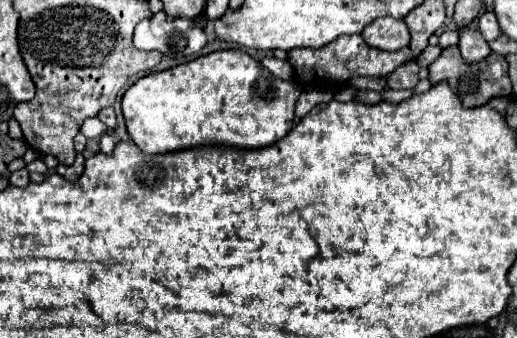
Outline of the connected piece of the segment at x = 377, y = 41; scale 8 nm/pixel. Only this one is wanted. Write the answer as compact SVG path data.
M388 16L368 24L362 30L362 38L366 40L368 46L380 48L380 50L400 50L410 42L410 34L404 20L396 20Z

